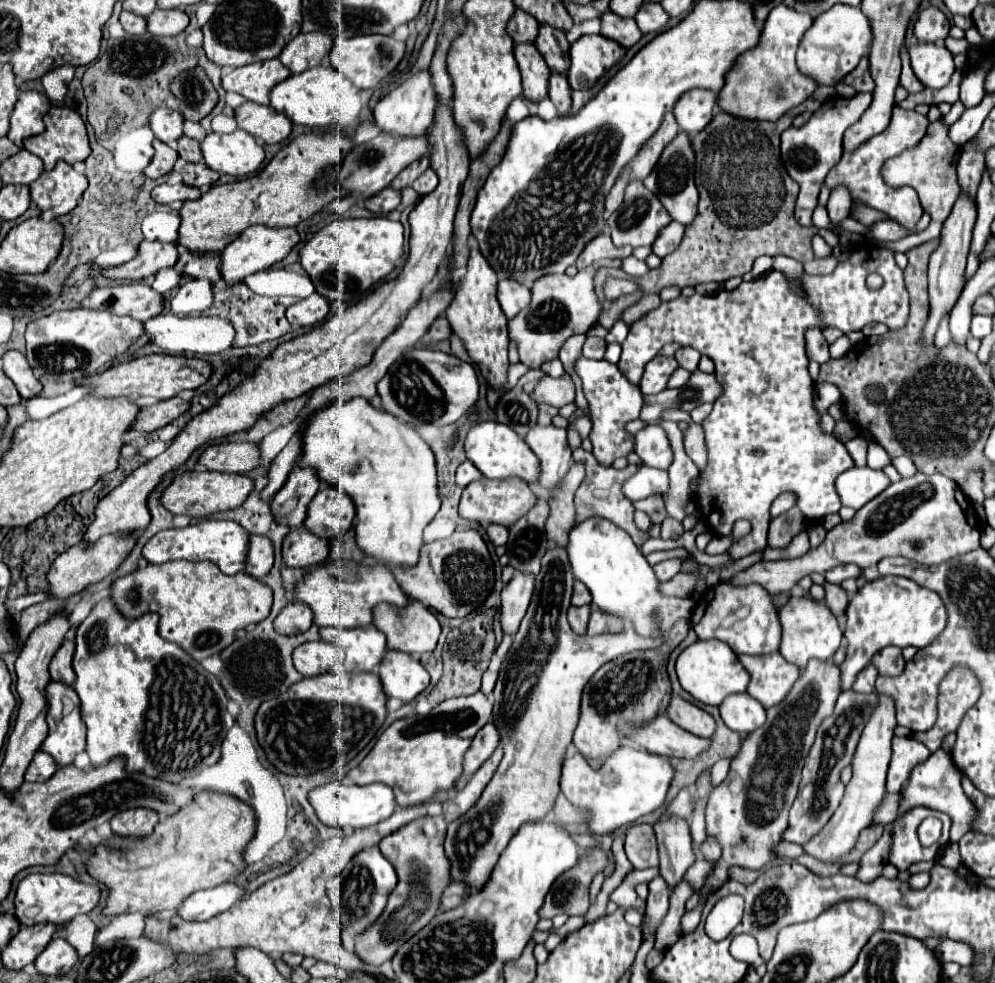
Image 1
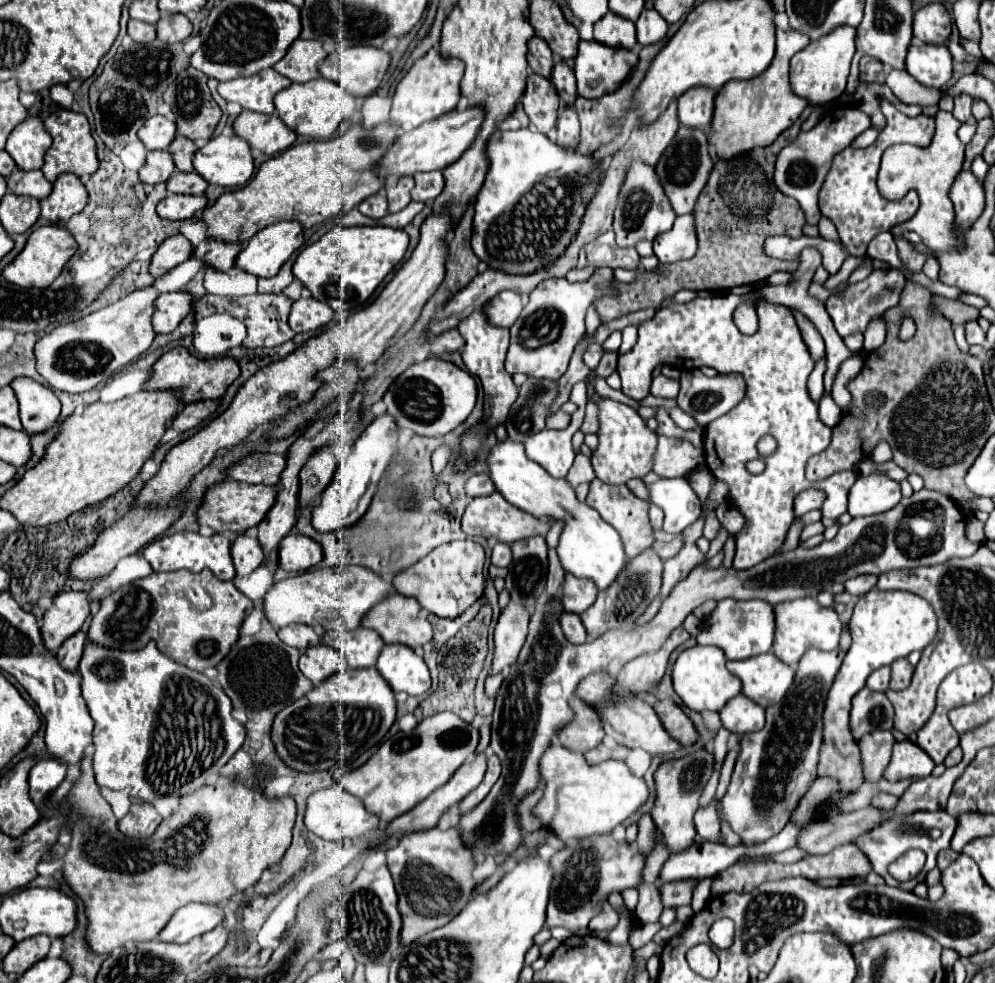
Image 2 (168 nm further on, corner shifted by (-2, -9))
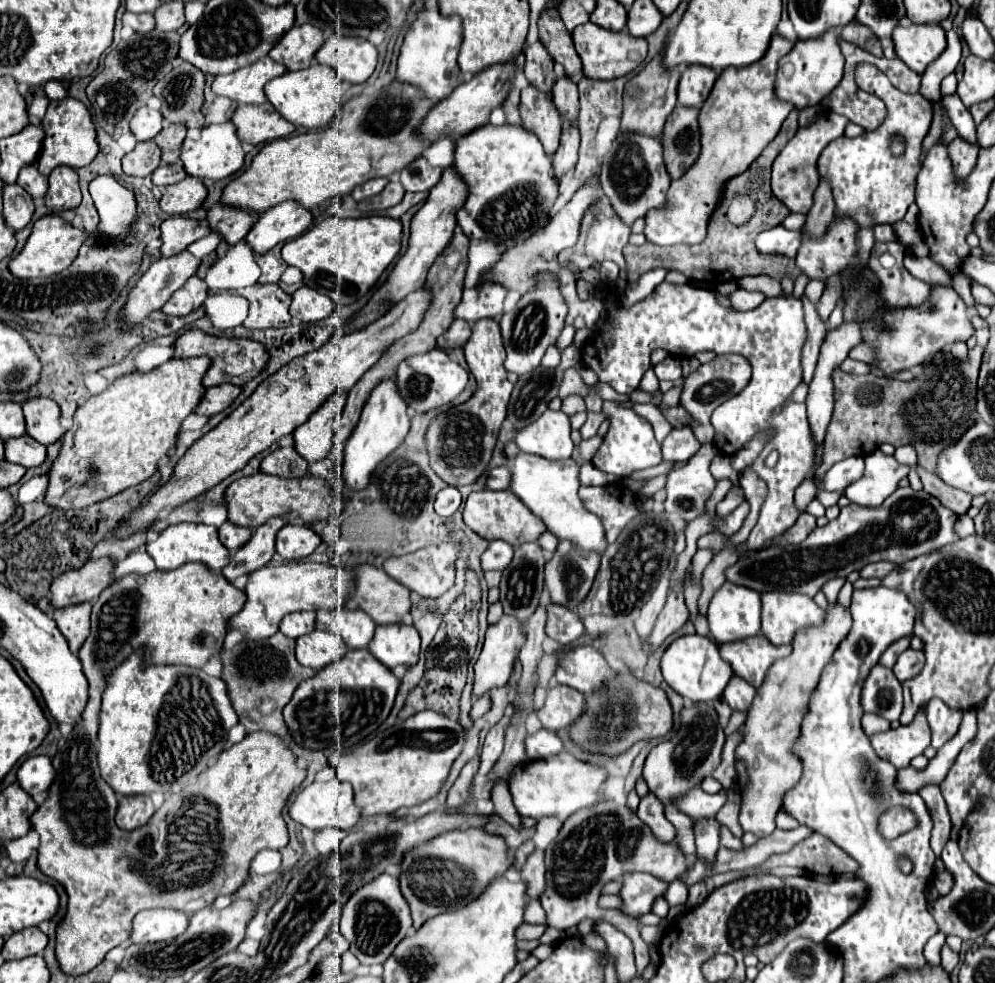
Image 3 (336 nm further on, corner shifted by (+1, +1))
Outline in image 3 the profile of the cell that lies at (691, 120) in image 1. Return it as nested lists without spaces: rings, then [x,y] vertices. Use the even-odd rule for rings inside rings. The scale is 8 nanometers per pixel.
[[[687,65],[681,73],[677,99],[687,107],[701,107],[715,85],[717,73],[705,65]]]

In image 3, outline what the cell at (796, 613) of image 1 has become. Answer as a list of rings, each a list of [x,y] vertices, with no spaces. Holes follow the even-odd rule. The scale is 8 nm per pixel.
[[[769,591],[761,595],[761,631],[773,645],[793,641],[797,629],[823,623],[825,611],[815,601],[801,593]]]

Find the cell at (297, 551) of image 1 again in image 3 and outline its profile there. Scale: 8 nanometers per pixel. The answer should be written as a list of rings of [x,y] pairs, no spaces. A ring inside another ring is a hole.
[[[285,525],[277,533],[277,553],[287,561],[311,555],[321,545],[321,537],[307,525]]]

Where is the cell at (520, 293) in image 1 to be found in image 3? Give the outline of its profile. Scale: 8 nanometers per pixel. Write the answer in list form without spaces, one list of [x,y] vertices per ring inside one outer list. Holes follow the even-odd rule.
[[[483,281],[475,287],[463,287],[463,297],[455,307],[455,317],[475,323],[479,319],[499,319],[503,315],[503,301],[507,289],[501,283]]]

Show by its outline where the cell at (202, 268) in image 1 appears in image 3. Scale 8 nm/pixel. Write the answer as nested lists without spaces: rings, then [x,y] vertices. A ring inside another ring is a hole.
[[[215,205],[207,211],[207,223],[213,231],[221,233],[223,239],[231,245],[231,243],[237,243],[239,239],[243,239],[253,221],[257,219],[259,215],[249,211],[249,209],[243,209],[243,207],[231,207],[231,205]]]

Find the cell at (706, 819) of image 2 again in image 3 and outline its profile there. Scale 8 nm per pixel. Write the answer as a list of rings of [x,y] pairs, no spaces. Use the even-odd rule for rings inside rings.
[[[699,819],[695,823],[695,845],[697,845],[697,859],[703,861],[707,867],[713,867],[715,853],[719,849],[719,821],[717,819]]]

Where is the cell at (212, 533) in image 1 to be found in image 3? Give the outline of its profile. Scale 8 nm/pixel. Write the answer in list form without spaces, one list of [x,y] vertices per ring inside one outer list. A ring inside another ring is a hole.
[[[179,523],[179,525],[167,527],[165,531],[161,531],[157,541],[147,543],[147,553],[153,557],[153,561],[157,563],[157,569],[161,571],[173,571],[189,561],[203,563],[211,571],[221,571],[229,563],[229,555],[231,555],[229,549],[221,545],[217,537],[217,529],[203,523]]]

